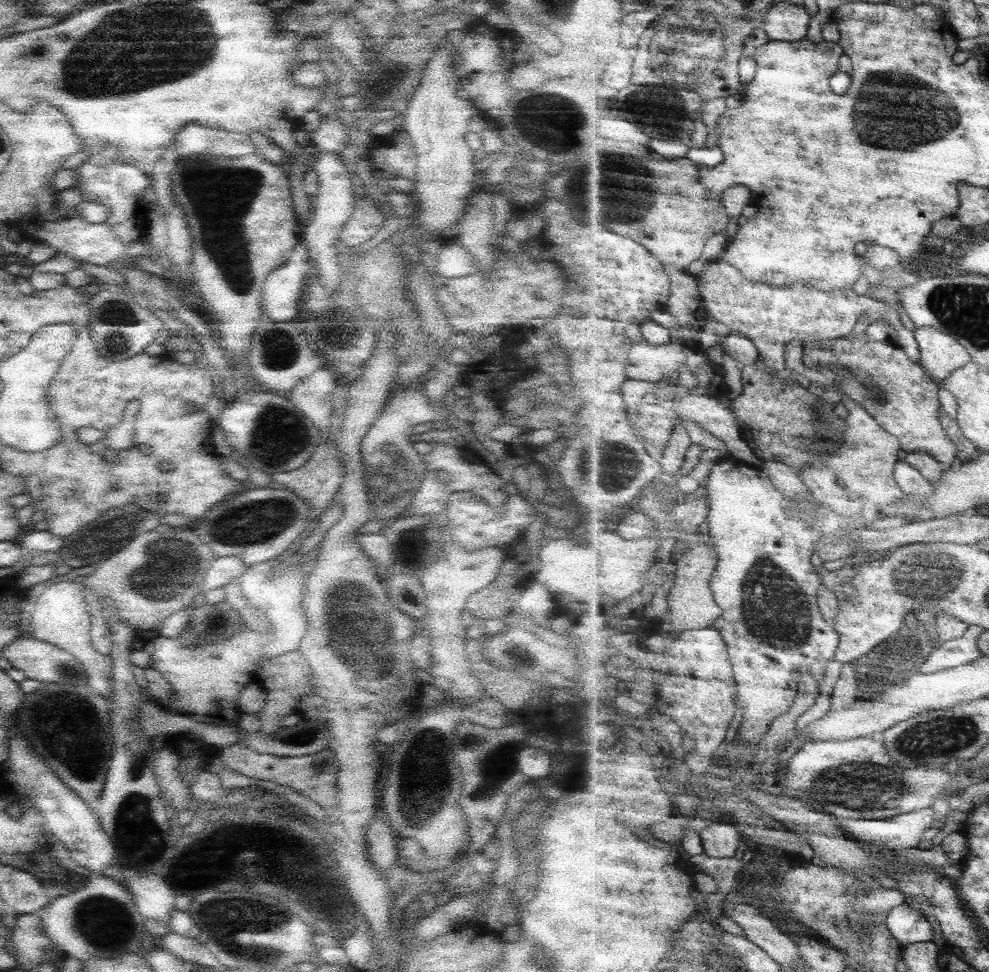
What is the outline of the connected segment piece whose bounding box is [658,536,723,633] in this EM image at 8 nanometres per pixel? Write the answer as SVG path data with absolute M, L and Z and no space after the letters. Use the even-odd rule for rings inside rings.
M703 536L702 543L689 551L680 559L676 560L677 570L675 585L670 592L670 612L660 618L659 628L662 633L682 632L682 630L696 630L698 628L710 628L723 615L723 608L716 604L715 593L711 587L711 580L719 566L719 556L716 556L710 536Z

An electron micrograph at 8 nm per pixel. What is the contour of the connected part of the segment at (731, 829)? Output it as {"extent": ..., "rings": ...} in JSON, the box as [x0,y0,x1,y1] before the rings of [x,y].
{"extent":[701,823,742,858],"rings":[[[716,823],[701,831],[706,853],[714,858],[732,858],[736,856],[742,834],[731,823]]]}

